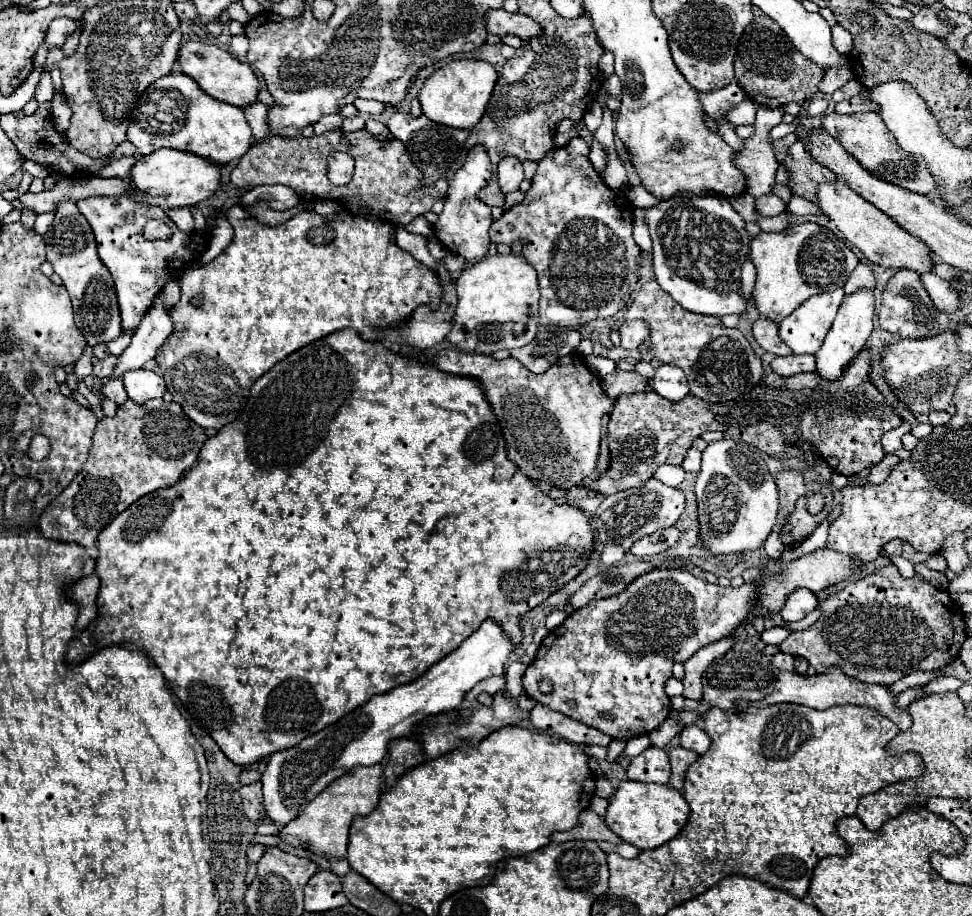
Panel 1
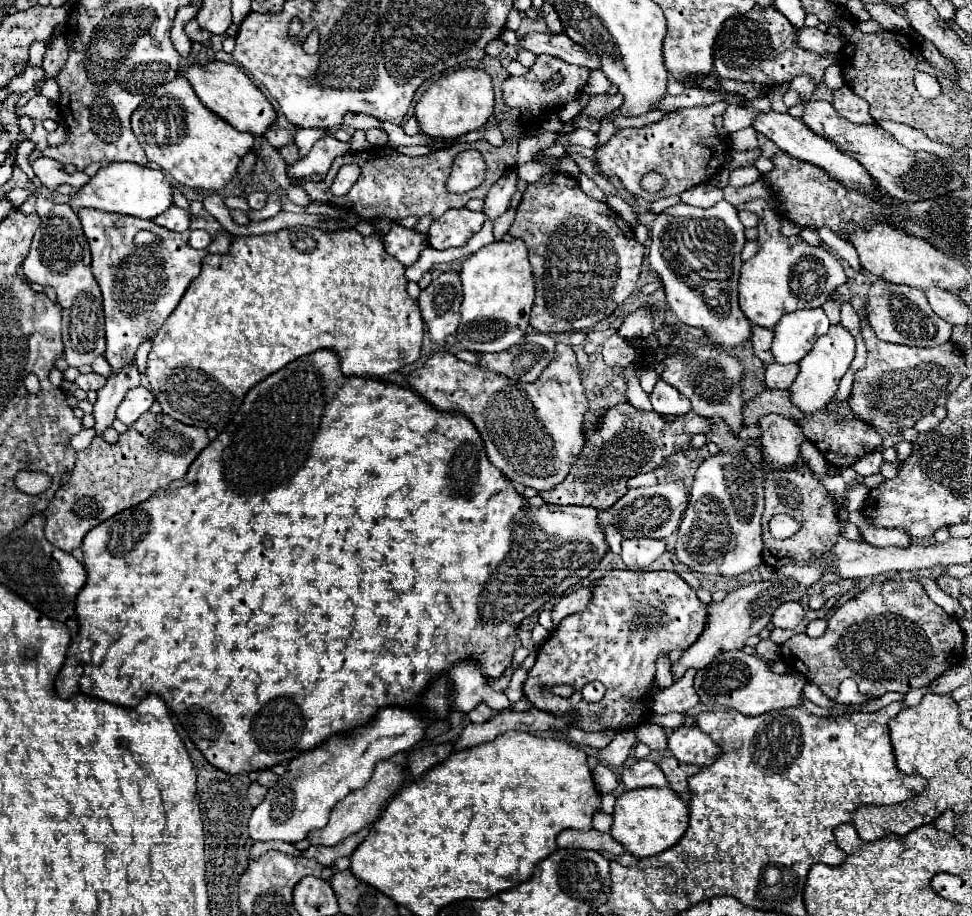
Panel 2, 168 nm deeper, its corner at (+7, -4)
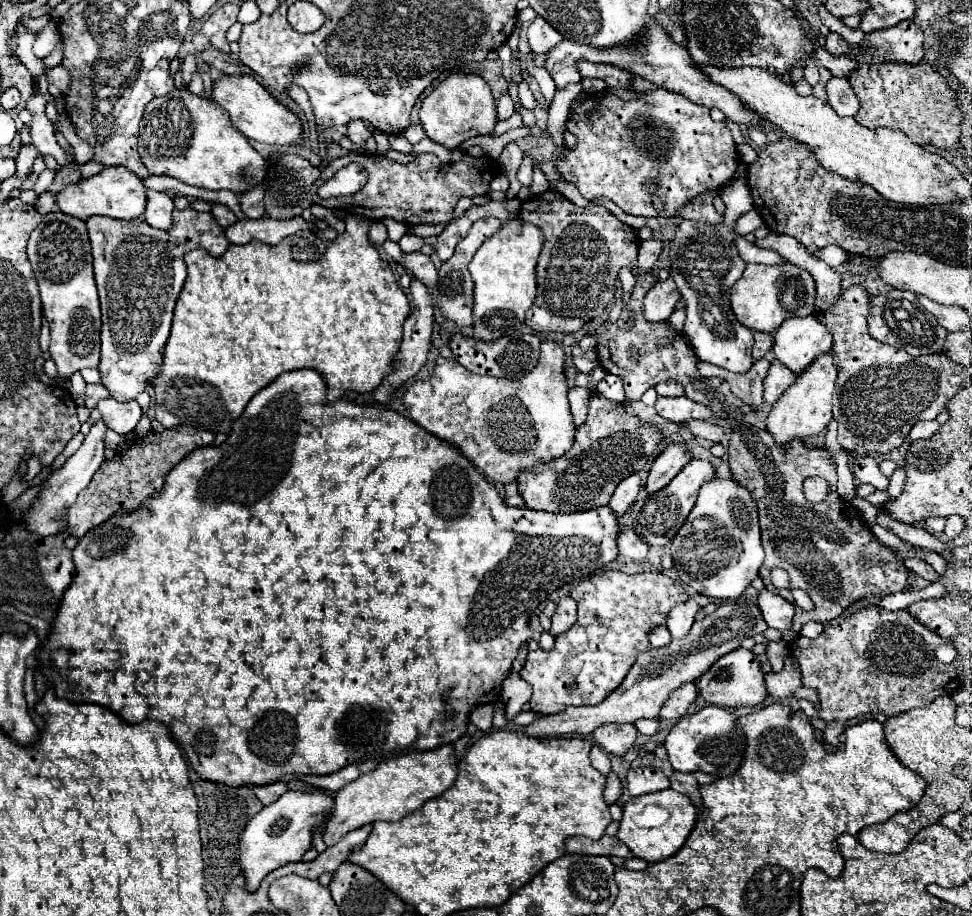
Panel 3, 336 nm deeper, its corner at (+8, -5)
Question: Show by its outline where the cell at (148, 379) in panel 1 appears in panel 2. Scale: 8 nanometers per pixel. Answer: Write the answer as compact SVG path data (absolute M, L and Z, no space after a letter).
M139 386L139 388L133 388L127 392L127 396L123 398L123 402L119 404L117 408L117 418L131 426L143 412L149 410L149 406L153 404L153 394L145 388L145 386Z

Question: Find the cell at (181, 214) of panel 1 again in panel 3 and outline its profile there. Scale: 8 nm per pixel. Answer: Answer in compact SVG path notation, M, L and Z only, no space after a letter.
M148 191L148 207L144 213L144 219L156 227L156 229L168 229L172 225L172 211L174 201L166 193Z

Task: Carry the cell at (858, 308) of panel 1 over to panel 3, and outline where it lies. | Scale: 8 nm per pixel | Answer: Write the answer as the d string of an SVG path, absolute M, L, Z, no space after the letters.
M822 353L814 359L798 379L782 393L778 403L772 405L772 411L766 419L766 429L774 435L778 445L788 445L792 439L804 439L808 435L820 433L832 419L832 393L838 377L838 365L834 363L834 353Z

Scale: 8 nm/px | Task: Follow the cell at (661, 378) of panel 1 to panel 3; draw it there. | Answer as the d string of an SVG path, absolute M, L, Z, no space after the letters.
M658 397L656 411L664 419L674 423L684 423L686 419L708 419L712 411L706 405L700 405L688 397Z

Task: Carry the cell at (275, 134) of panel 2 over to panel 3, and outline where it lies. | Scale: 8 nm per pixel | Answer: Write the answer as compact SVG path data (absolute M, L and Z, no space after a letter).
M214 203L214 205L212 205L212 215L218 219L218 223L220 223L222 227L228 227L228 225L236 223L236 215L232 213L226 205Z

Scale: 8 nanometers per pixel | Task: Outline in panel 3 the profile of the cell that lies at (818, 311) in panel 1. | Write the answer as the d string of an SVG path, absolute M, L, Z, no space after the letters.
M790 317L774 335L774 355L794 373L802 373L812 359L832 349L830 331L814 317Z

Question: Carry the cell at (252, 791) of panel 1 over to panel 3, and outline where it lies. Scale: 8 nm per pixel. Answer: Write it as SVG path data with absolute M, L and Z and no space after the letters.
M276 781L276 783L254 787L254 793L256 793L256 797L260 799L262 805L268 805L268 803L276 801L284 791L286 791L286 783L284 781Z

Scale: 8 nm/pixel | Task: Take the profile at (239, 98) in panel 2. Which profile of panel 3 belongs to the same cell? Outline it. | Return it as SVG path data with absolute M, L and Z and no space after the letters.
M222 75L212 85L212 93L208 99L222 107L228 113L230 123L248 139L270 145L290 145L300 141L302 135L300 119L284 105L280 105L252 75Z

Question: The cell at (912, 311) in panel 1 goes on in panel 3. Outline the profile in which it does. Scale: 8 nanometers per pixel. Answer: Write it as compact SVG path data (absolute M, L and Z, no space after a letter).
M892 289L890 293L870 297L870 313L868 313L868 331L874 339L888 343L892 347L904 349L910 355L930 355L940 353L946 331L936 323L936 317L924 307L920 307L918 297L912 291Z

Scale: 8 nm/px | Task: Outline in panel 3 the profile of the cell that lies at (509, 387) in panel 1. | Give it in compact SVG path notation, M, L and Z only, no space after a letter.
M544 341L540 349L540 361L526 377L518 381L484 377L470 373L454 359L436 359L434 373L426 381L414 381L404 393L404 407L408 417L432 435L454 443L460 451L490 479L496 483L516 483L520 471L532 471L540 463L550 463L562 457L574 441L574 419L568 403L568 383L566 383L566 355L560 343Z

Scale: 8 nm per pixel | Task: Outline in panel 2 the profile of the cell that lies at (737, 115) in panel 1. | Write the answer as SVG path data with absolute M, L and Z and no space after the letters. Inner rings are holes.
M759 98L749 102L749 106L733 106L715 102L709 106L693 106L693 108L675 108L667 112L659 122L641 126L641 128L621 128L617 130L611 140L597 148L595 152L595 168L601 176L611 178L617 176L625 190L629 190L633 196L639 196L647 202L667 198L671 194L681 194L697 184L709 182L709 178L725 164L727 158L727 136L733 132L751 126L755 114L769 112L771 104L767 98ZM723 114L723 128L717 130L713 126L713 116ZM703 140L703 142L701 142ZM645 172L659 172L669 182L665 190L659 194L647 194L641 190L641 176Z

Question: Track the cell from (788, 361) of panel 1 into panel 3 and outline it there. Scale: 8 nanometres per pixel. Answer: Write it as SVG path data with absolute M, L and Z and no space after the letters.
M774 361L768 369L768 375L764 379L764 401L768 405L774 405L778 397L796 381L796 373L784 367L780 361Z

